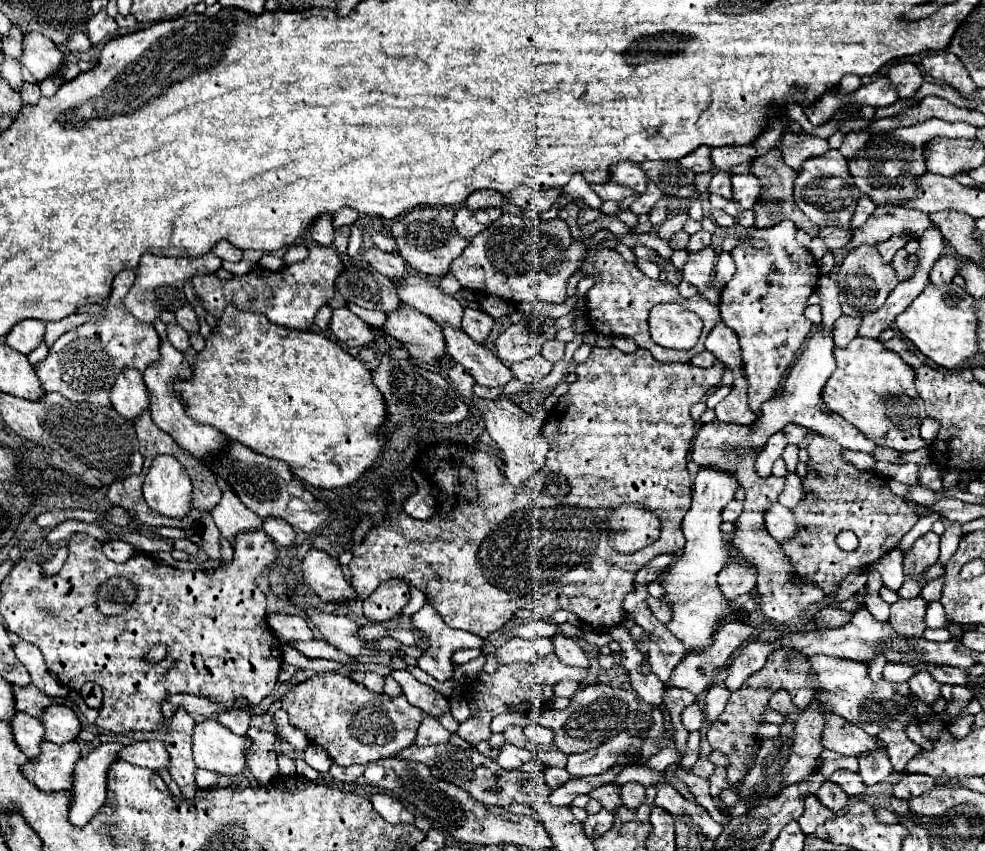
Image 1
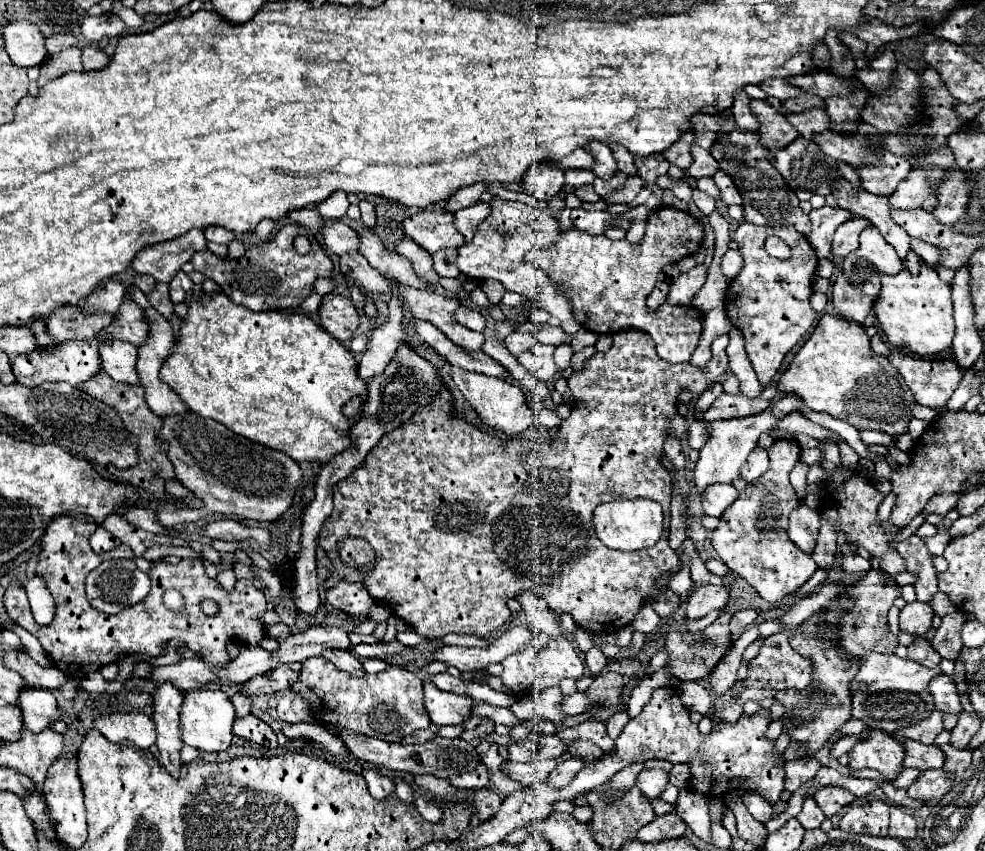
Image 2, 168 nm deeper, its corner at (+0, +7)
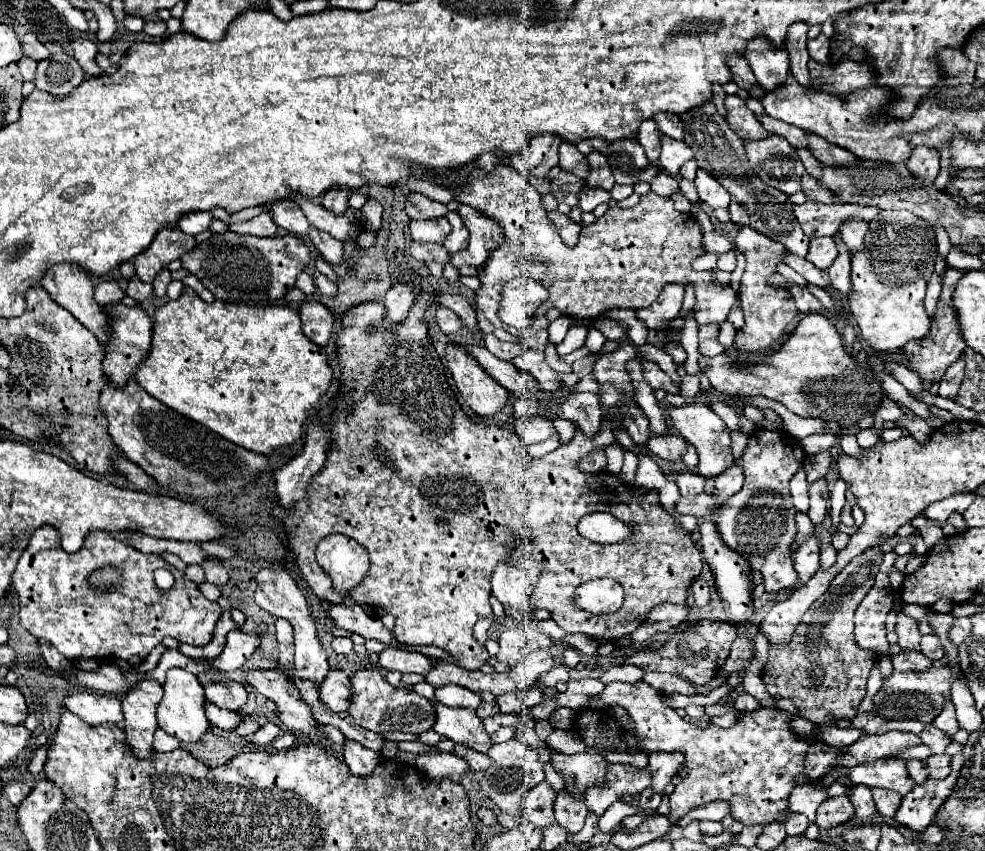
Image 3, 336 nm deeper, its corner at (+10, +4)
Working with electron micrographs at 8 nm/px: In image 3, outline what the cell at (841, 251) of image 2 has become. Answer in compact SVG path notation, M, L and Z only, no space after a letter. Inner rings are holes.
M816 237L810 241L810 251L806 259L814 263L818 269L828 269L838 255L838 247L834 237Z

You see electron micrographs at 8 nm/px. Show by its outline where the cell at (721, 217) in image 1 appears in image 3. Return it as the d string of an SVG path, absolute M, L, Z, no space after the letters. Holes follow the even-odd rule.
M658 173L658 175L652 179L650 187L652 187L652 191L656 191L656 195L660 195L660 197L672 197L676 191L680 191L678 179L668 177L666 173Z

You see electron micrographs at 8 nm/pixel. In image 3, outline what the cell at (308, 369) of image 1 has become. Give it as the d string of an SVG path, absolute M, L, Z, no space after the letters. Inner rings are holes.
M184 287L180 299L176 301L168 301L166 305L156 309L154 315L154 327L152 327L152 351L148 355L148 359L140 365L140 369L136 371L136 381L140 383L140 387L144 391L148 391L152 397L156 397L158 401L162 401L164 405L168 405L170 409L174 409L176 413L206 425L208 429L212 429L214 433L222 435L224 439L246 447L250 451L262 453L262 455L272 455L282 447L290 447L292 443L296 443L302 437L302 425L308 419L308 413L322 401L322 397L328 393L330 385L332 385L332 367L328 363L328 355L326 351L308 341L308 337L304 337L302 333L302 323L296 311L292 311L290 307L282 307L282 305L274 305L274 307L248 307L242 303L230 303L230 301L214 301L214 303L204 303L190 287Z

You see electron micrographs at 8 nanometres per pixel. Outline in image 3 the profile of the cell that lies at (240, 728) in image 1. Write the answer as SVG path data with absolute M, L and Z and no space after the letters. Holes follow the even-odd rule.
M220 681L220 683L210 683L204 687L206 691L206 699L214 705L218 705L220 709L228 709L228 711L238 711L244 707L246 703L246 691L240 683L236 681Z

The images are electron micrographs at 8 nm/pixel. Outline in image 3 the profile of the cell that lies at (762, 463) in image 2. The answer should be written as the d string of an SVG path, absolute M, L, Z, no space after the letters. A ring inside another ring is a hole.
M732 465L724 473L720 473L716 477L716 497L718 497L718 503L724 503L730 495L738 493L740 487L742 487L742 481L744 481L744 471L738 465Z

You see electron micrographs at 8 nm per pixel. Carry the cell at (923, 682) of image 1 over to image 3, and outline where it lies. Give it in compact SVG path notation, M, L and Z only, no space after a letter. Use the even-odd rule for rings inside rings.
M944 701L944 709L940 711L940 715L932 721L932 725L936 725L938 729L954 735L958 731L958 721L956 721L956 715L954 715L954 705L952 701Z

